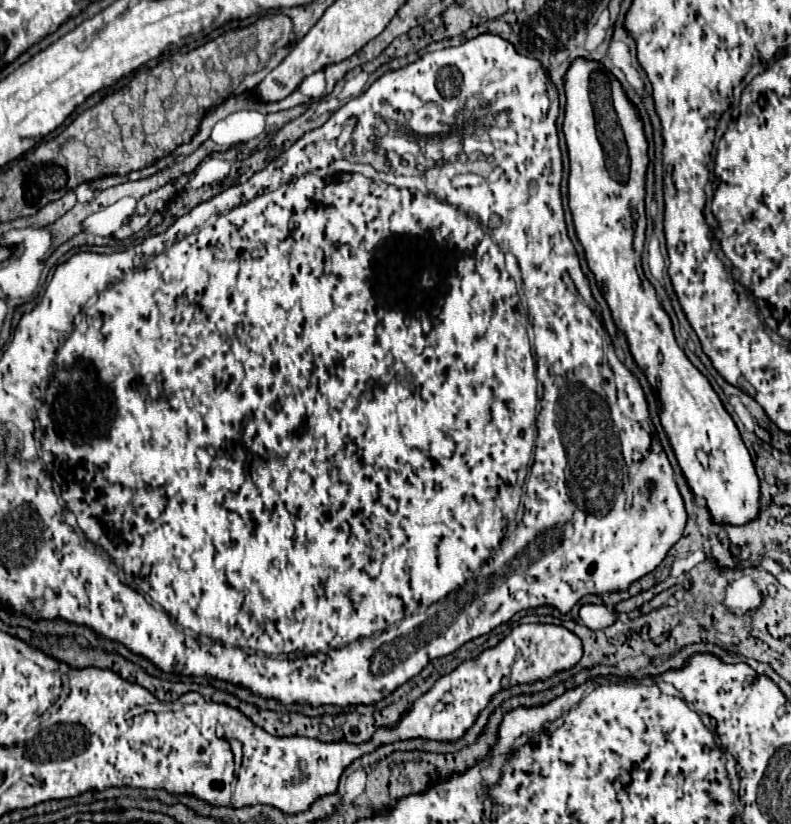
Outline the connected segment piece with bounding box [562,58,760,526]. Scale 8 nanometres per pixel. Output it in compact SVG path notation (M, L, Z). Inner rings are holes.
M576 58L566 70L564 76L564 90L566 90L566 118L562 124L564 138L568 144L568 156L570 156L570 176L568 176L568 206L574 218L576 226L576 236L580 244L584 246L586 262L590 270L594 272L596 280L606 286L606 302L612 310L616 326L626 334L630 352L638 366L646 366L646 378L650 386L658 388L658 398L662 402L662 426L670 438L670 444L674 448L674 454L678 458L678 464L684 470L684 476L688 480L688 486L694 494L702 494L706 498L708 510L714 518L714 522L730 522L730 524L746 524L752 518L756 518L758 508L760 508L760 484L758 476L752 464L752 458L748 454L748 448L744 446L740 432L732 420L732 416L726 412L722 406L718 394L710 386L708 378L686 358L684 350L678 346L672 330L670 316L662 308L654 286L648 282L642 270L642 248L646 234L646 214L644 199L646 196L646 170L648 170L648 142L644 136L644 124L640 118L638 108L628 100L622 84L616 80L614 74L604 70L602 62L592 60L592 58ZM598 84L598 88L604 88L604 92L612 98L614 108L618 112L618 124L624 134L624 144L628 148L628 154L624 154L624 160L618 160L620 154L608 154L606 146L598 138L598 128L596 128L596 114L594 114L594 102L592 102L592 86ZM634 204L636 210L640 212L640 222L636 228L632 228L630 220L630 210L628 206ZM698 452L704 452L708 456L708 464L704 466L698 460Z

